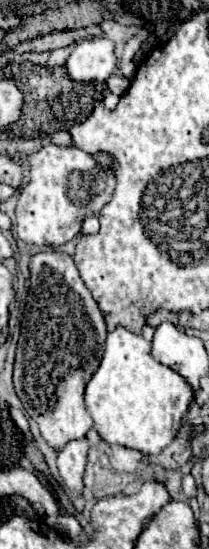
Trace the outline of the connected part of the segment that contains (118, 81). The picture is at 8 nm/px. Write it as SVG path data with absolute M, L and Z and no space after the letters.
M112 76L112 78L108 80L108 88L110 88L112 94L122 96L122 94L130 88L130 82L128 82L124 76Z

